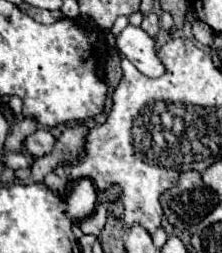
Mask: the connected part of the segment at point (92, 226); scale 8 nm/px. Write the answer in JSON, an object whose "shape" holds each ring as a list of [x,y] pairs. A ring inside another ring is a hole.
{"shape":[[[99,203],[95,207],[94,214],[85,220],[79,222],[79,227],[86,235],[93,234],[98,237],[105,226],[107,218],[108,206],[99,206]]]}

